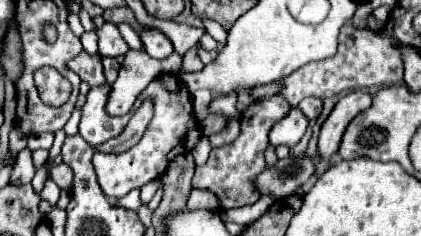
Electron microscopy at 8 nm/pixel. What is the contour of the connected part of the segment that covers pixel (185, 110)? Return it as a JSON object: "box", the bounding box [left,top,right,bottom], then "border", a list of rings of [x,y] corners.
{"box":[93,74,201,200],"border":[[[167,74],[165,80],[161,76],[161,78],[153,80],[143,90],[143,96],[155,100],[155,114],[153,114],[151,124],[147,126],[143,138],[135,144],[135,148],[131,148],[123,154],[101,154],[101,152],[93,154],[93,166],[97,172],[97,182],[109,200],[117,200],[117,198],[125,196],[129,190],[141,188],[147,182],[157,180],[165,172],[169,162],[177,156],[177,148],[183,146],[183,154],[193,150],[193,138],[191,138],[193,130],[191,128],[195,128],[195,144],[201,138],[201,130],[199,130],[199,124],[197,124],[195,114],[193,114],[189,90],[179,80],[173,80],[173,78],[175,78],[173,74]]]}

